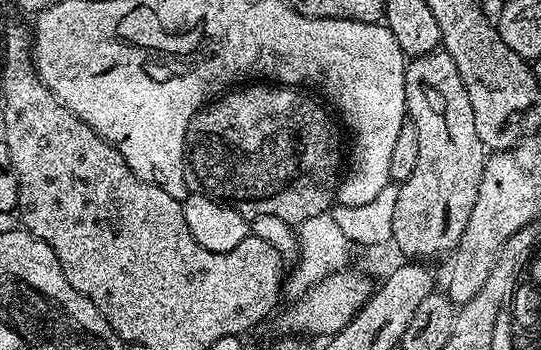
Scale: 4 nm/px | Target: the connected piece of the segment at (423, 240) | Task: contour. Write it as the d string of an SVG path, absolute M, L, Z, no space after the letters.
M436 50L410 61L405 70L405 94L407 115L417 130L417 163L409 178L398 185L395 200L391 202L393 217L390 232L394 247L397 246L406 259L430 260L433 256L448 255L459 244L480 190L487 149L477 136L465 85L461 82L456 63L447 52Z

